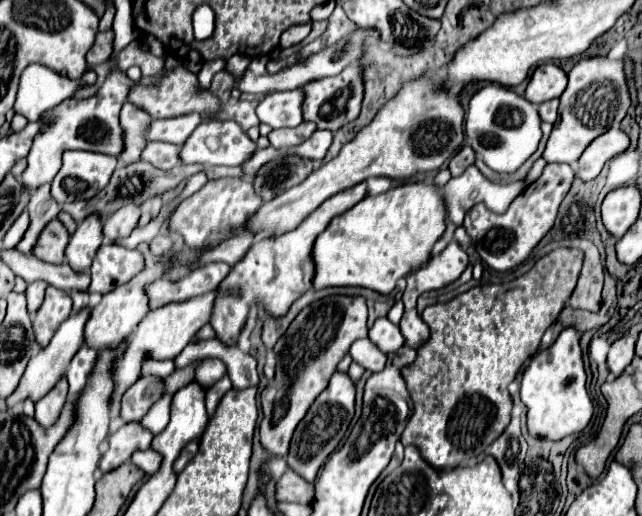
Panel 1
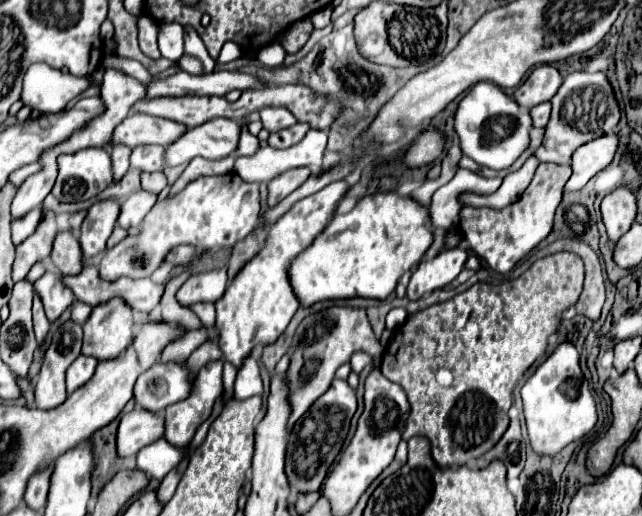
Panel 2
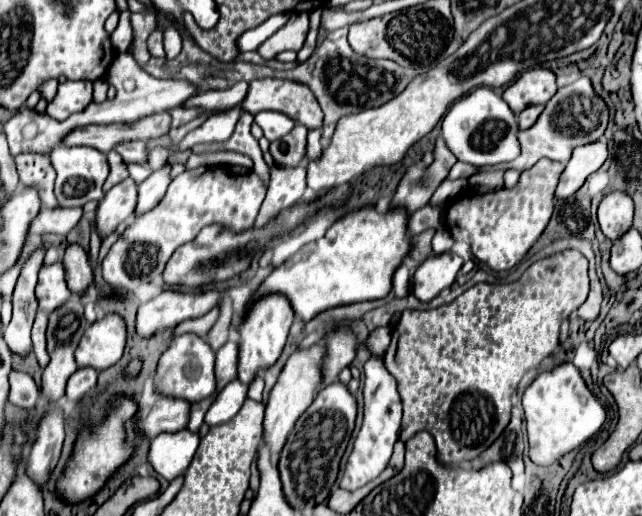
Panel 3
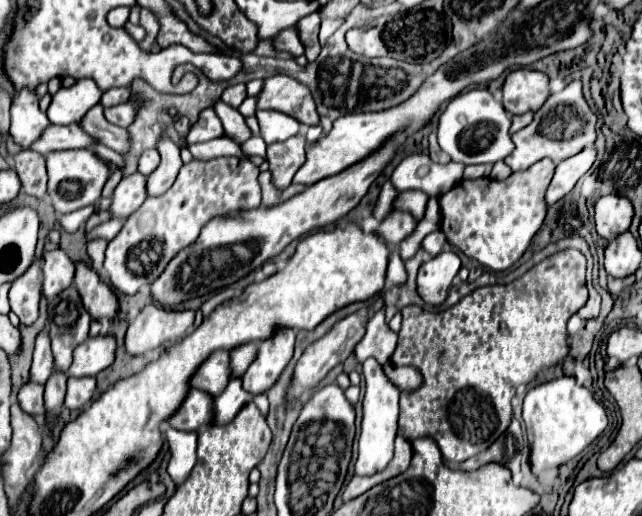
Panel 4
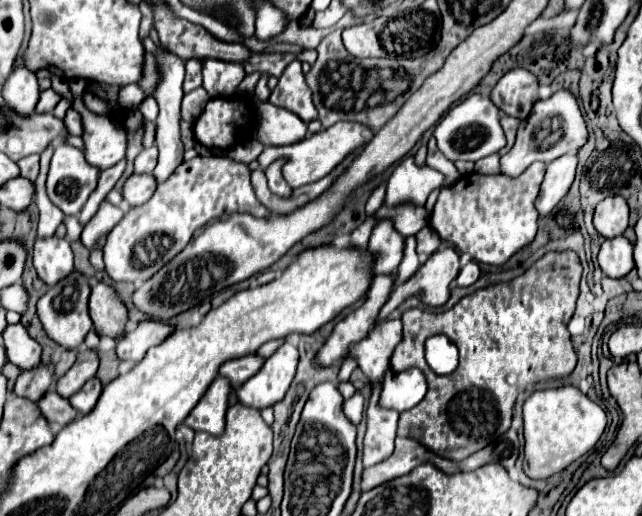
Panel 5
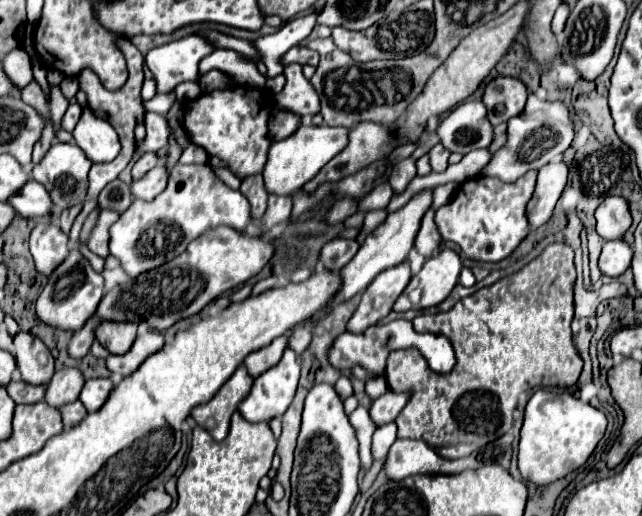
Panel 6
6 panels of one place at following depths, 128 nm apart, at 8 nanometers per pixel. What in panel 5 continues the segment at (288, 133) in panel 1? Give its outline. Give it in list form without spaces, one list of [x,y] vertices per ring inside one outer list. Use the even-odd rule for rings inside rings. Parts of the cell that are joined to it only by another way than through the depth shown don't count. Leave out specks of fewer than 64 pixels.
[[[276,160],[272,162],[268,168],[266,168],[266,178],[268,178],[268,186],[274,194],[278,196],[284,196],[284,198],[290,198],[292,194],[292,188],[288,188],[284,176],[282,176],[282,166],[284,166],[284,160]]]

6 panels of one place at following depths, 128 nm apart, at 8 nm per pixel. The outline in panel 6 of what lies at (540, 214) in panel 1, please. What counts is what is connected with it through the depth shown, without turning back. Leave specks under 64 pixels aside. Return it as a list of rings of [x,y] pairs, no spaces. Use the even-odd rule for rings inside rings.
[[[536,170],[526,172],[518,182],[506,184],[498,178],[476,176],[460,184],[454,198],[436,210],[436,228],[444,240],[456,242],[464,256],[478,262],[500,262],[510,256],[516,246],[528,236],[530,224],[526,204],[534,194]]]

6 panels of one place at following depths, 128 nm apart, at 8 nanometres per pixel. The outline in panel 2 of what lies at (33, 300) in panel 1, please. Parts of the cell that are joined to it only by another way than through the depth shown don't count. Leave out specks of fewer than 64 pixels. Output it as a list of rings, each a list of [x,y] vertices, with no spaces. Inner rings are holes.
[[[34,292],[34,332],[36,332],[36,340],[42,342],[46,338],[50,330],[50,322],[44,316],[44,308],[42,308],[42,300],[40,296]]]

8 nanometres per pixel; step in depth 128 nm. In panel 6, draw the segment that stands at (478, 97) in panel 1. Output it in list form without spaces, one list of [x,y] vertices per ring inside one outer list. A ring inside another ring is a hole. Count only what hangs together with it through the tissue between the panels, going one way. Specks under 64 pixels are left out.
[[[466,100],[458,104],[436,128],[440,144],[458,154],[468,154],[476,148],[488,148],[494,140],[494,128],[488,122],[484,102]]]

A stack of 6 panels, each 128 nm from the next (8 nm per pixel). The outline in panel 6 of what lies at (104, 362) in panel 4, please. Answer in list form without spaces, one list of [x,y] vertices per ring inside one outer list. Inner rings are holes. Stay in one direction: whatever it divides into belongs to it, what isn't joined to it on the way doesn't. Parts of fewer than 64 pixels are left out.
[[[78,368],[58,370],[48,382],[46,402],[54,408],[60,408],[62,404],[68,404],[68,402],[76,402],[80,396],[82,384],[84,384],[84,376]]]

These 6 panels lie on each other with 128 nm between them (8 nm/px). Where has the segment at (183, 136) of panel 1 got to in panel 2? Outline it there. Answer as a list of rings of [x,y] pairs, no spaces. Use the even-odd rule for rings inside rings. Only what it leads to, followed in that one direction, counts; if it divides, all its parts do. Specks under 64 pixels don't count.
[[[132,112],[126,116],[114,130],[112,144],[128,144],[128,146],[140,146],[140,144],[162,144],[170,146],[176,142],[188,128],[184,124],[176,124],[174,120],[164,120],[158,116],[138,114]]]

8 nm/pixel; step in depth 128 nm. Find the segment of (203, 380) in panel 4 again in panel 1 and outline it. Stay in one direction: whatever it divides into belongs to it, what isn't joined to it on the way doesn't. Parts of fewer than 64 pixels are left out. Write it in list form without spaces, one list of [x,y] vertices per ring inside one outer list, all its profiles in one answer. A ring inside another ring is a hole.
[[[148,376],[148,378],[142,378],[136,384],[132,384],[120,400],[122,422],[126,422],[126,424],[138,422],[162,394],[164,394],[164,386],[162,386],[160,378],[156,378],[156,376]]]

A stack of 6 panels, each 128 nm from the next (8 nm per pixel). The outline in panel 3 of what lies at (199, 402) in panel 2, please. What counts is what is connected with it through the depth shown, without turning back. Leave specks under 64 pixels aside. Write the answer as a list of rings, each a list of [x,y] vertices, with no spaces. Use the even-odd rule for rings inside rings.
[[[228,342],[216,352],[216,396],[230,380],[236,378],[236,354],[236,342]],[[210,396],[208,400],[200,400],[200,404],[190,404],[190,418],[188,418],[188,430],[190,432],[198,432],[202,422],[204,422],[204,414],[208,412],[208,408],[212,406],[216,396]]]

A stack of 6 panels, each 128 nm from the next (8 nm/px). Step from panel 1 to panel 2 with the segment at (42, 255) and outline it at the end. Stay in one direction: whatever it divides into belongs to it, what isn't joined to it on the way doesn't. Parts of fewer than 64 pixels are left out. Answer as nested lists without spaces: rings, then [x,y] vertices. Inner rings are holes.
[[[70,230],[58,232],[56,240],[52,242],[52,252],[50,252],[52,266],[58,268],[60,274],[72,276],[72,274],[80,272],[80,268],[82,268],[80,256],[82,256],[82,250],[80,250],[76,236]]]

